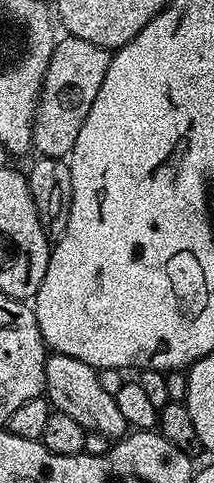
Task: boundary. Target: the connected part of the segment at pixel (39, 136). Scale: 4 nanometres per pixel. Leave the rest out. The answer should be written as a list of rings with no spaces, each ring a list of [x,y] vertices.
[[[69,35],[63,38],[55,44],[44,75],[42,95],[34,112],[32,149],[43,157],[66,159],[76,143],[76,135],[80,135],[80,127],[84,127],[84,119],[88,119],[88,111],[92,111],[100,83],[104,83],[104,75],[108,75],[112,53],[96,43],[88,43],[88,39],[76,39]]]

